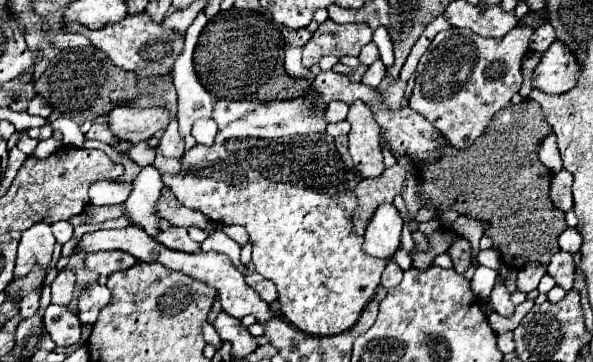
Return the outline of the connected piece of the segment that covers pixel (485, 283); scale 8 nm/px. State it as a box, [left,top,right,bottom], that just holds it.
[470,266,498,300]

